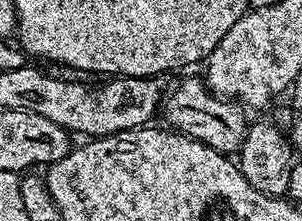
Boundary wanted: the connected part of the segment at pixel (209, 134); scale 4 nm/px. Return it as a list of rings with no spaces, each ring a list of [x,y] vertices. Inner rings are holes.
[[[201,78],[180,80],[175,85],[174,92],[165,96],[164,115],[165,111],[166,119],[170,122],[167,124],[179,135],[192,137],[217,151],[237,152],[246,140],[247,112],[237,102],[215,95]]]

